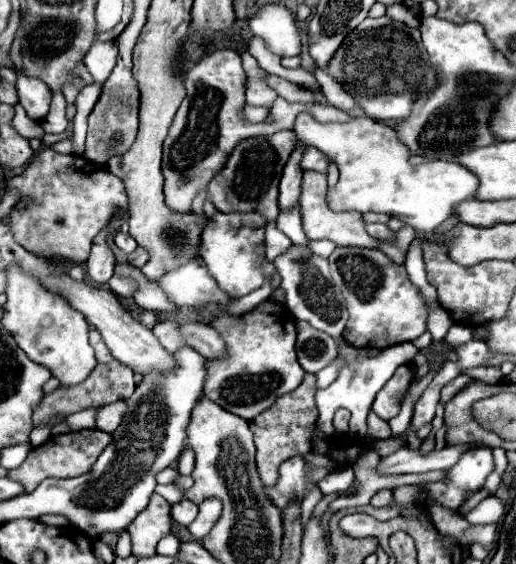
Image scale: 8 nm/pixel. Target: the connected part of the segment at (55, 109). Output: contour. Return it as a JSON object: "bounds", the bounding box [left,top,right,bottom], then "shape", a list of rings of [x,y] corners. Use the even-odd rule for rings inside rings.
{"bounds":[42,94,68,134],"shape":[[[54,94],[50,112],[42,120],[42,128],[48,134],[60,134],[60,132],[64,132],[68,128],[68,120],[66,120],[66,100],[64,100],[62,94]]]}

